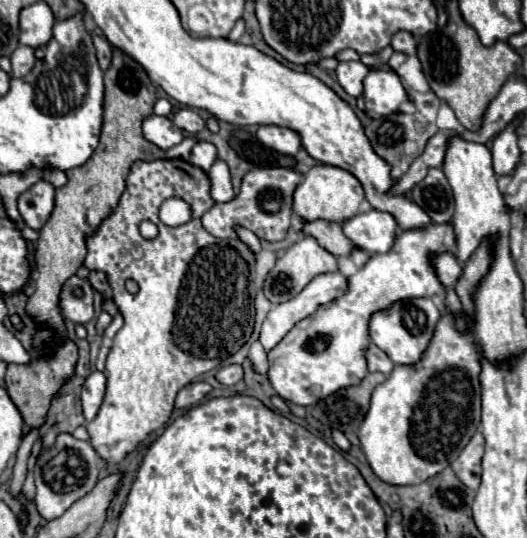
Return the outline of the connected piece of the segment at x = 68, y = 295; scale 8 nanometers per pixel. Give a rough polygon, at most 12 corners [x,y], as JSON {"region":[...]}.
{"region":[[72,275],[58,307],[74,323],[94,317],[92,285]]}

